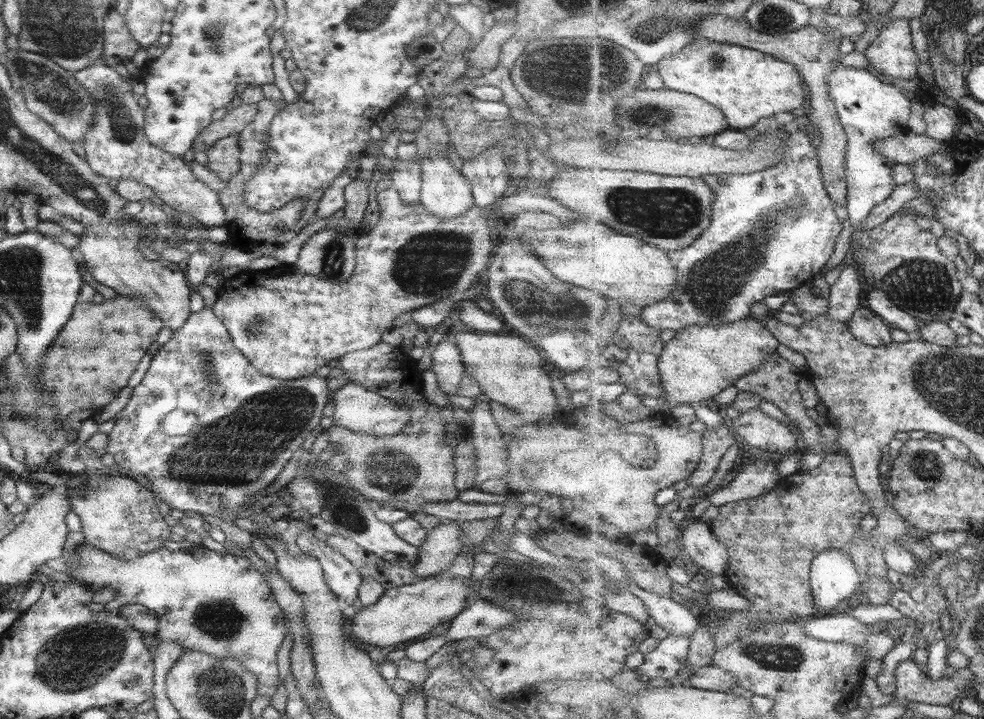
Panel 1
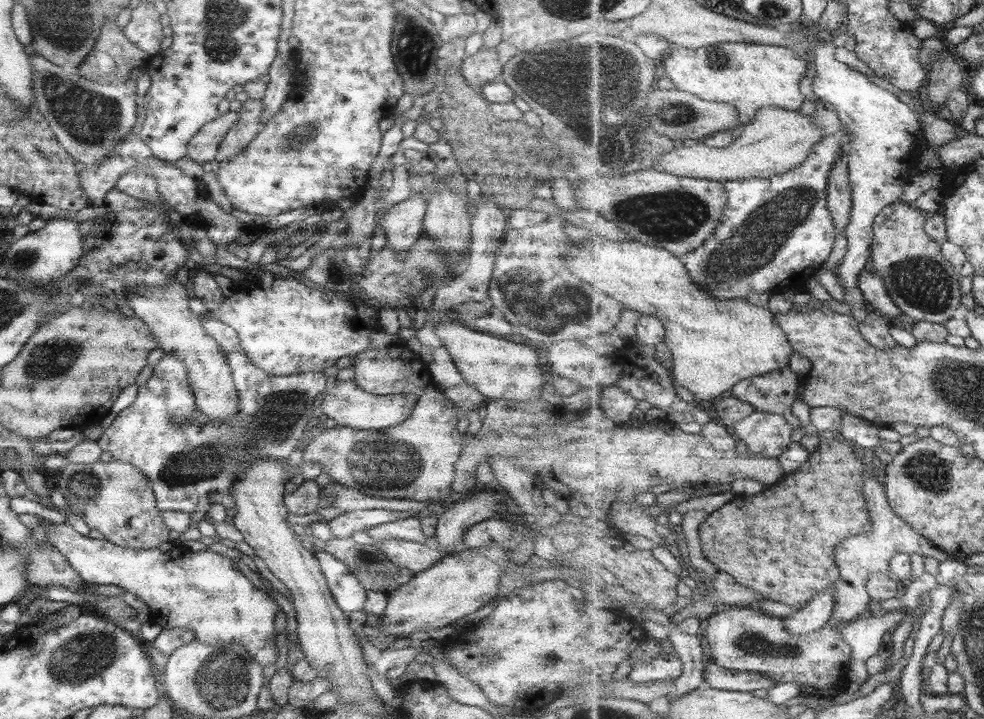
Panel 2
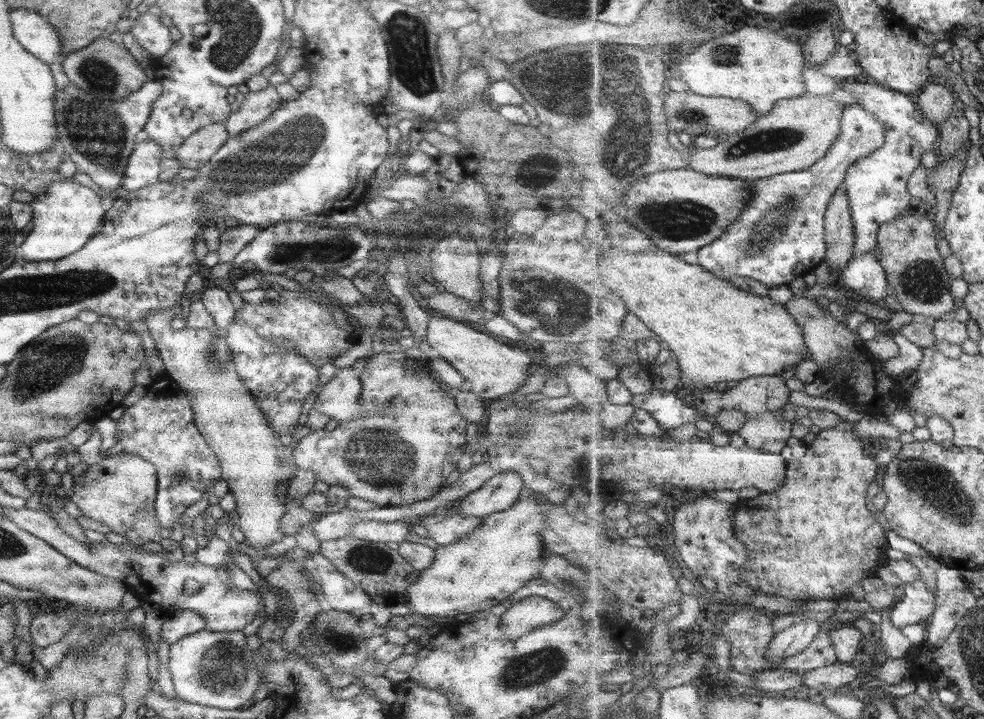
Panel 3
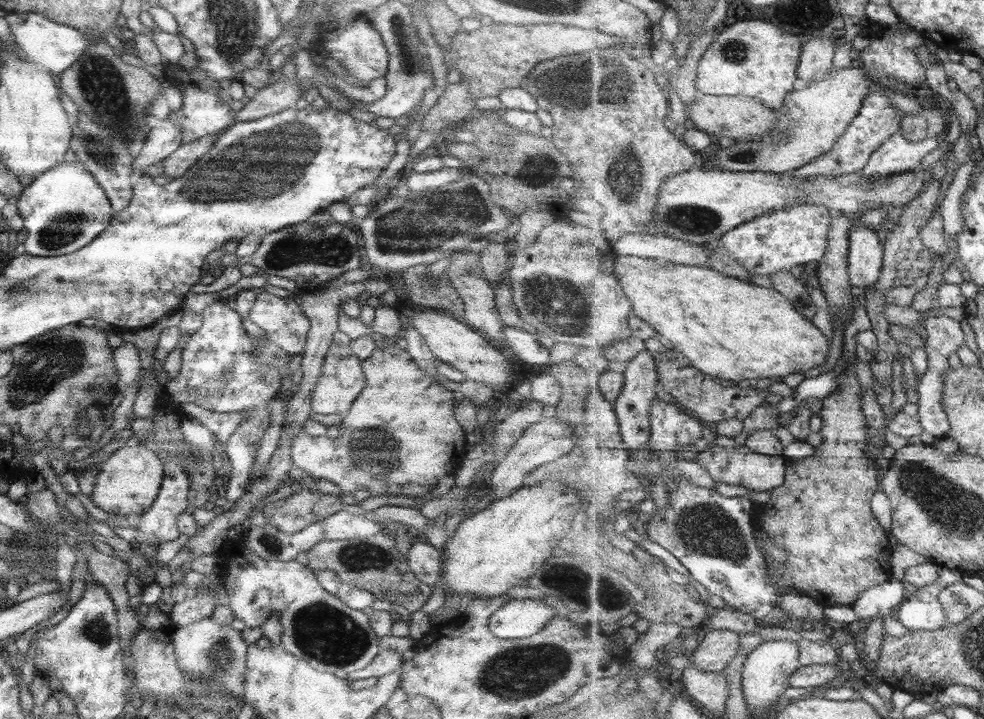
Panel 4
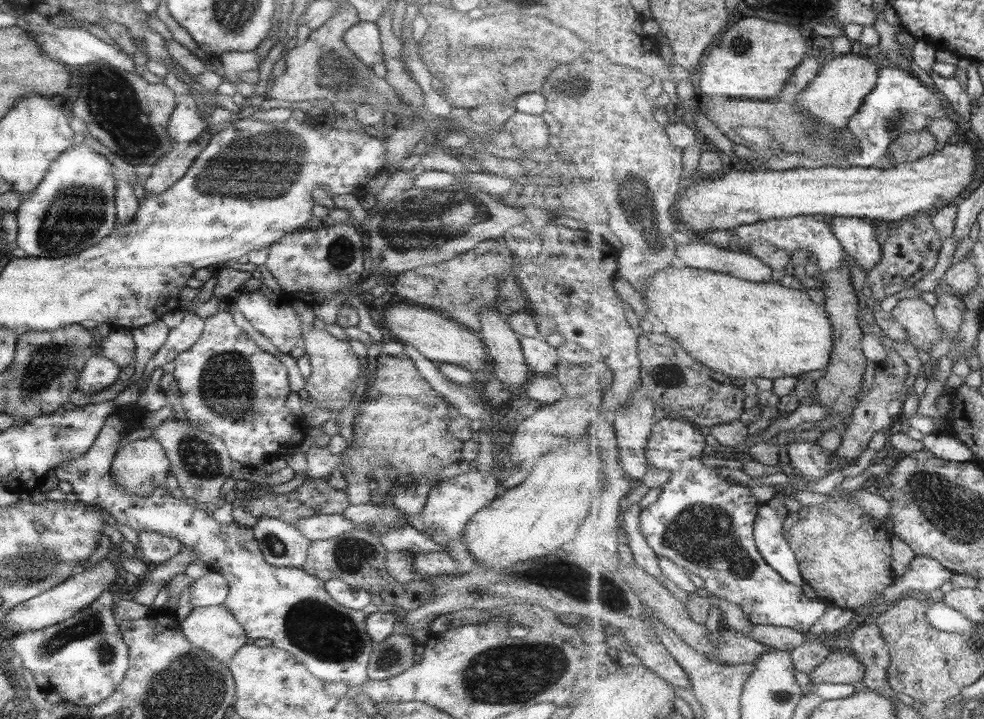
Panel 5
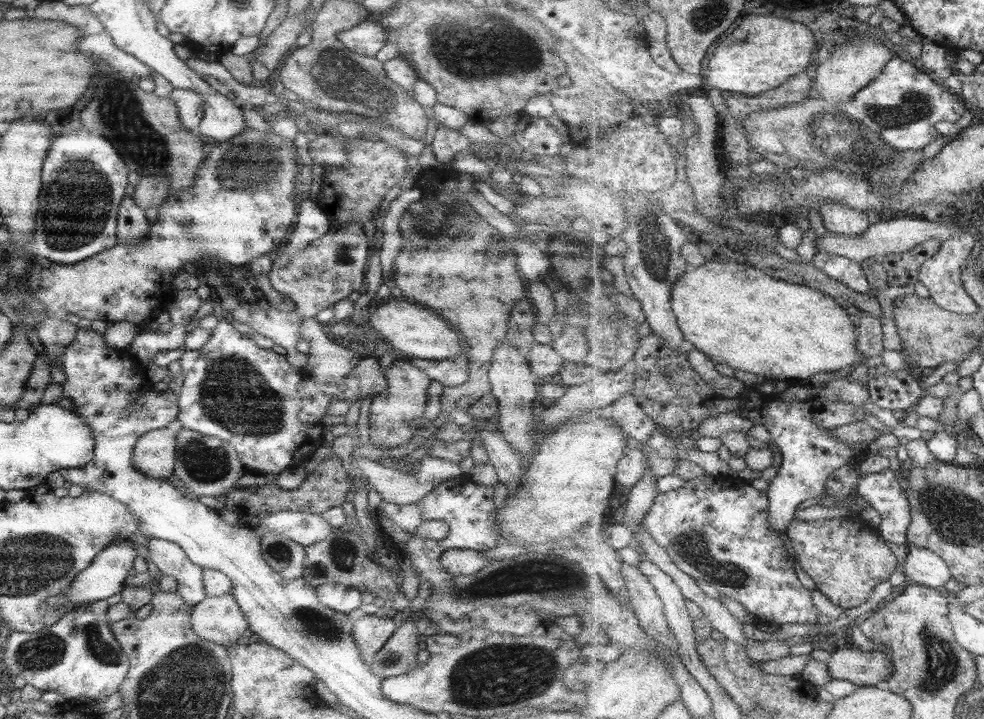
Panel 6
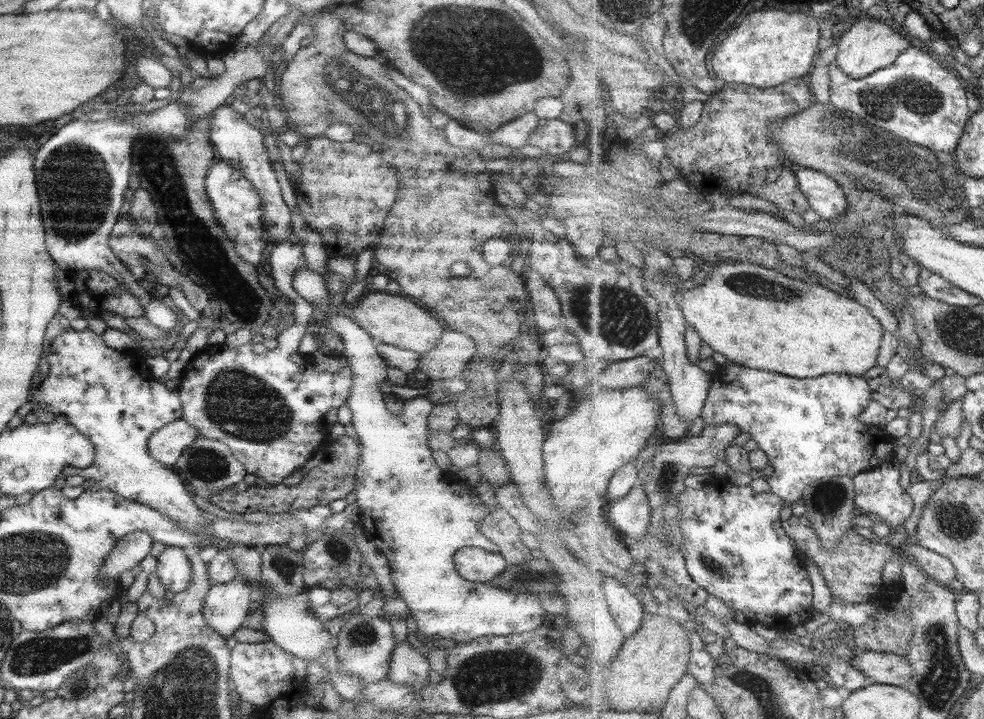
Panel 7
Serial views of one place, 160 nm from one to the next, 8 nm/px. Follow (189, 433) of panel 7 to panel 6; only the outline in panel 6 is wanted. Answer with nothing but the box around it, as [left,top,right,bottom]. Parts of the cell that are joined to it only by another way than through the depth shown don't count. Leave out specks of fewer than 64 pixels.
[132,425,181,479]

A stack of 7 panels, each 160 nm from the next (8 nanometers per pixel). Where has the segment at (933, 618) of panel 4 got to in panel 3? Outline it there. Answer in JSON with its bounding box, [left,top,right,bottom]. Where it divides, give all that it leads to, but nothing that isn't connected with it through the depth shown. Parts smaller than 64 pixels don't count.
[890,579,936,629]

